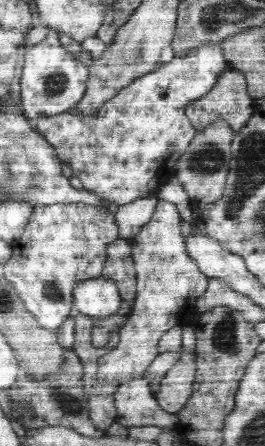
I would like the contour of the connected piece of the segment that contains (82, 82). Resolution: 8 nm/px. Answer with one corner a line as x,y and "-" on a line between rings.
50,30
44,40
26,51
26,63
20,77
24,113
36,122
44,115
68,112
68,109
77,106
87,88
87,67
60,43
58,32

